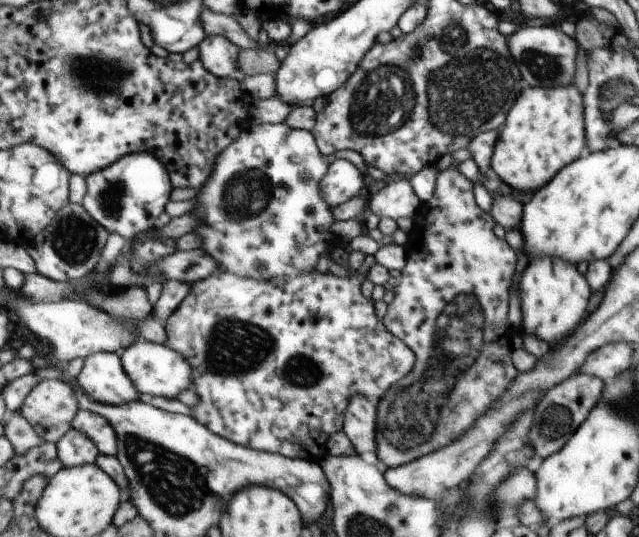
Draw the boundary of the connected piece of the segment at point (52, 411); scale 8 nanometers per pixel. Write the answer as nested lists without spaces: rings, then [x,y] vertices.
[[[66,378],[45,379],[30,393],[24,407],[20,412],[24,417],[34,425],[34,429],[38,431],[38,435],[46,442],[58,443],[72,428],[74,428],[74,420],[78,417],[78,413],[82,409],[76,389],[70,380]]]

